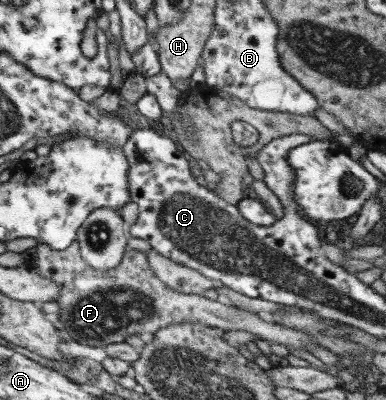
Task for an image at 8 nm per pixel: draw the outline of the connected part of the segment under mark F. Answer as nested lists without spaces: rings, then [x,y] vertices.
[[[75,239],[71,245],[69,245],[65,250],[57,251],[57,250],[51,250],[50,246],[47,245],[37,245],[37,254],[34,258],[34,260],[25,260],[25,264],[32,265],[32,268],[34,268],[41,276],[44,276],[45,278],[48,278],[49,280],[52,280],[53,282],[56,282],[58,286],[60,286],[59,296],[57,301],[57,304],[59,305],[59,320],[62,324],[62,334],[70,339],[75,340],[75,342],[79,342],[79,344],[82,344],[81,346],[85,347],[91,347],[91,348],[104,348],[104,346],[107,346],[108,344],[115,344],[117,342],[124,342],[124,340],[128,336],[133,336],[133,334],[143,334],[143,332],[149,332],[149,334],[155,334],[159,329],[165,328],[166,326],[169,326],[170,324],[177,323],[177,322],[200,322],[201,324],[204,324],[205,326],[213,326],[215,328],[222,329],[224,332],[235,332],[235,331],[245,331],[250,332],[251,334],[255,334],[260,341],[266,340],[268,342],[277,342],[277,344],[283,344],[283,346],[286,346],[287,348],[296,348],[296,350],[305,350],[307,352],[307,346],[305,346],[305,342],[309,342],[309,344],[318,344],[313,337],[310,337],[307,333],[304,333],[303,331],[298,331],[297,329],[291,329],[287,328],[285,326],[281,326],[279,324],[275,324],[271,321],[265,321],[262,319],[261,316],[250,313],[248,311],[245,311],[243,309],[239,309],[238,307],[234,307],[232,304],[227,303],[223,299],[219,300],[211,300],[207,299],[206,297],[203,297],[203,295],[199,294],[185,294],[179,290],[175,290],[174,288],[171,288],[170,286],[167,286],[149,267],[149,261],[147,261],[147,256],[143,252],[139,252],[137,250],[128,249],[127,252],[123,256],[123,260],[121,260],[121,264],[117,266],[117,268],[113,267],[109,270],[97,270],[94,269],[89,263],[85,262],[85,259],[81,257],[80,254],[80,246],[78,243],[78,240]]]

